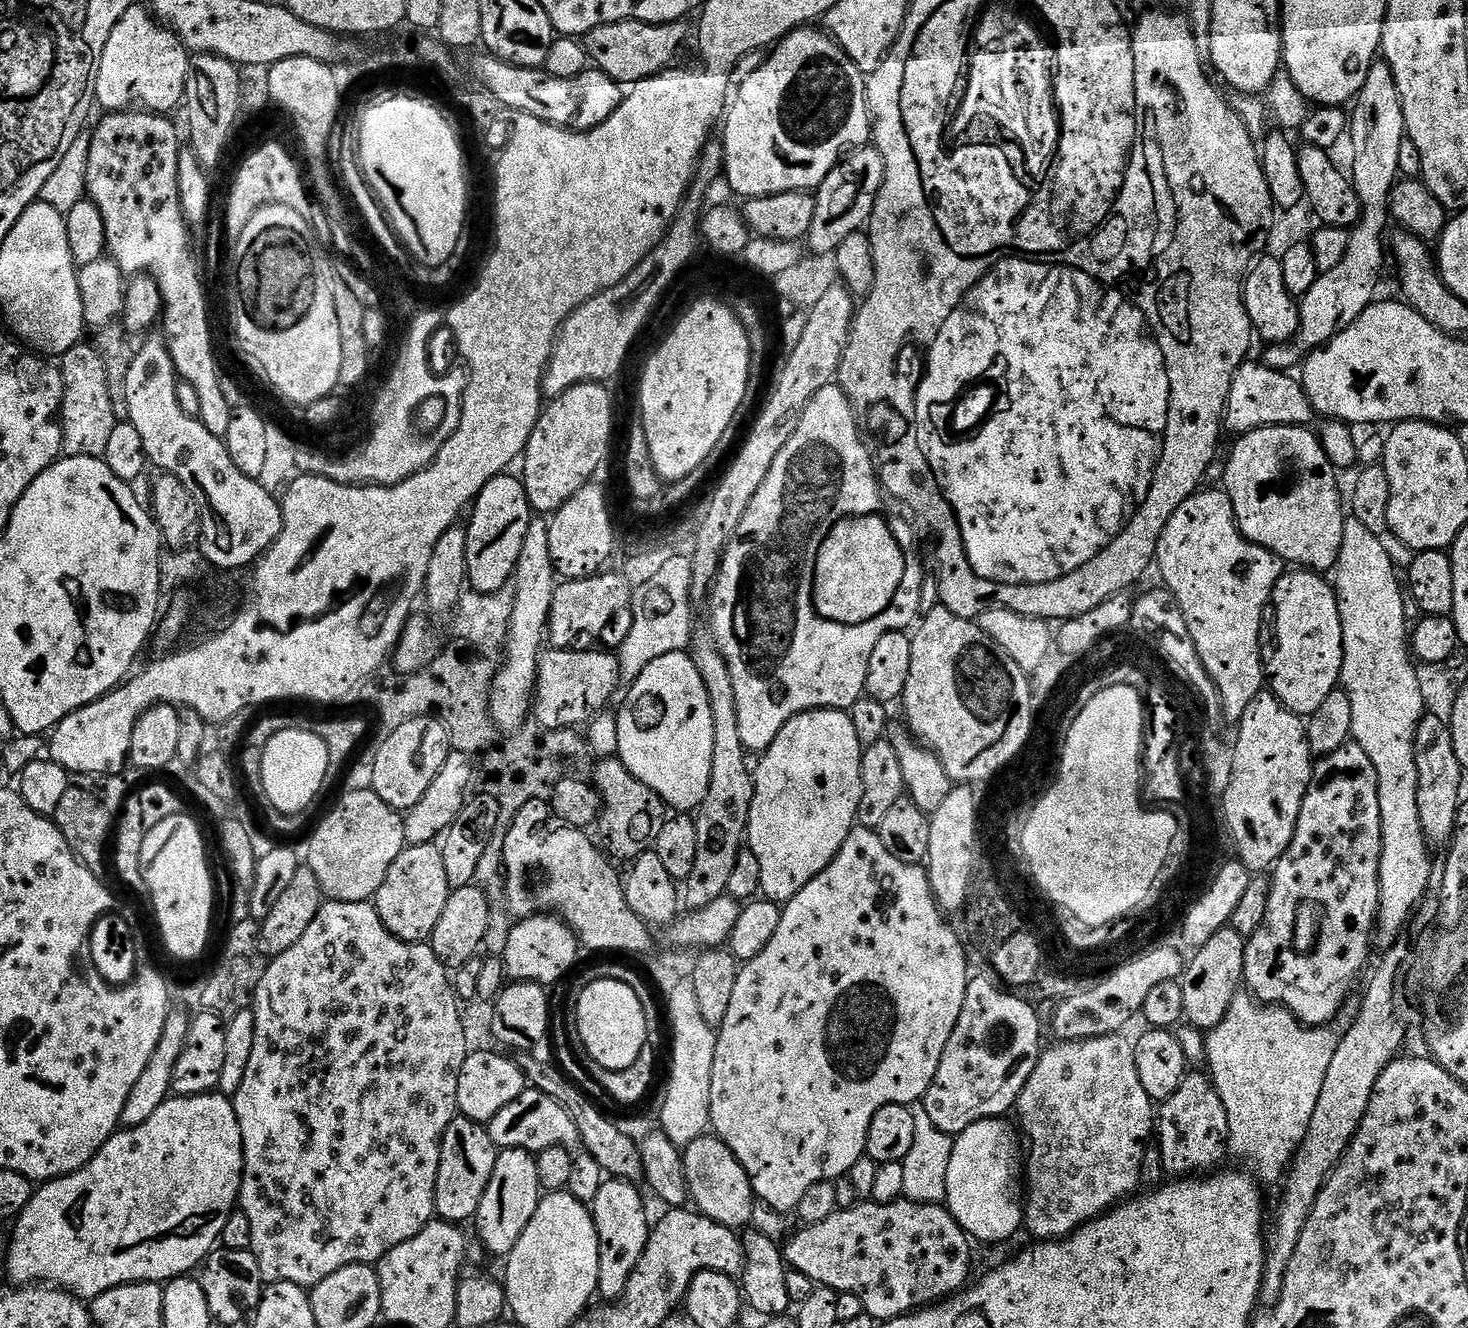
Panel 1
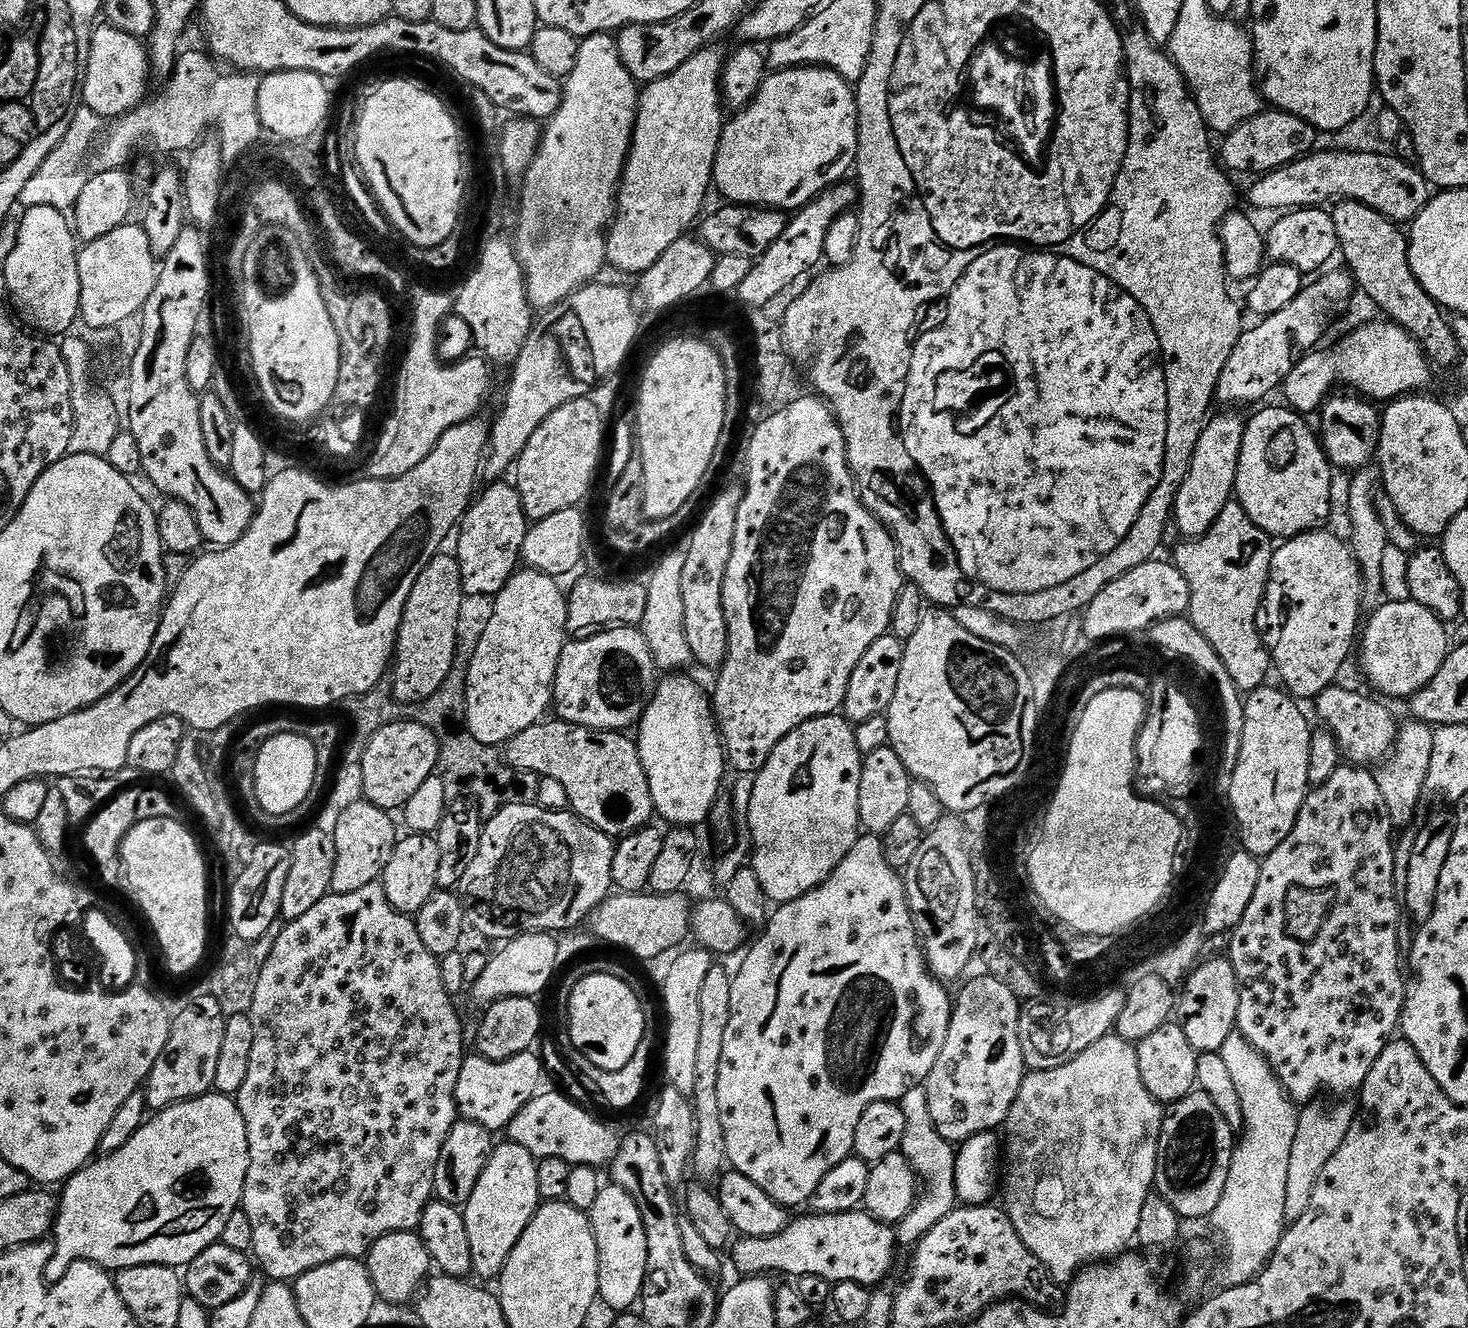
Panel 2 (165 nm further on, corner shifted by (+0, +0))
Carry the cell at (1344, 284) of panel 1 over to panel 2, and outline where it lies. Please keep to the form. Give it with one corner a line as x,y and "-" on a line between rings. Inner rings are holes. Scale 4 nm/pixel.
1325,271
1317,284
1309,283
1301,288
1298,298
1294,298
1290,306
1282,306
1278,314
1265,316
1256,322
1260,324
1253,328
1251,325
1241,332
1238,346
1234,346
1234,354
1230,354
1230,362
1226,362
1226,370
1222,370
1218,378
1216,400
1219,403
1224,403
1224,406
1259,405
1264,402
1259,400
1266,399
1275,388
1277,391
1296,363
1319,345
1316,343
1323,338
1332,315
1342,311
1351,302
1354,293
1352,273
1332,271

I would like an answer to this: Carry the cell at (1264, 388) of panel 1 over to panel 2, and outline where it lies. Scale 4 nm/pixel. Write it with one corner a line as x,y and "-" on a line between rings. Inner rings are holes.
1224,410
1221,416
1213,415
1207,421
1198,438
1198,446
1194,446
1194,458
1192,465
1188,467
1186,478
1176,495
1174,505
1174,524
1184,538
1199,538
1209,532
1222,510
1228,505
1228,501
1233,499
1236,491
1236,475
1238,474
1238,458
1242,450
1242,438
1244,437
1245,417
1240,417
1236,410

